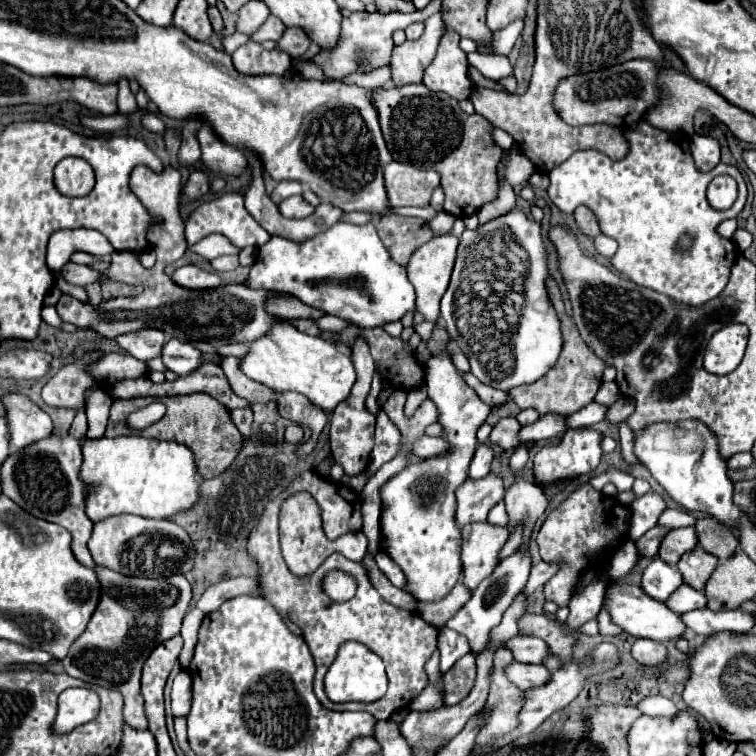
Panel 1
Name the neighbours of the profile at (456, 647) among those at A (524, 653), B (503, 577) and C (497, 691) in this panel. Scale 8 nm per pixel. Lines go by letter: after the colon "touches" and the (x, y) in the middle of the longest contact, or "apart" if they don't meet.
A: apart
B: touches (460, 633)
C: apart

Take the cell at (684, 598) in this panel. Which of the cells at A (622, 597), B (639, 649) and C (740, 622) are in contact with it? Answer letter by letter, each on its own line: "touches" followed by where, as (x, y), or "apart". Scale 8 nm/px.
A: touches (671, 609)
B: apart
C: touches (692, 609)

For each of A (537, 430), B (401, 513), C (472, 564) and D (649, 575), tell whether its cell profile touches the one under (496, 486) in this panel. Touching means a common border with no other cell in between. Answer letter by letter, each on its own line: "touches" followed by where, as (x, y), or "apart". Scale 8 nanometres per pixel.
A: apart
B: touches (456, 505)
C: touches (473, 522)
D: apart

